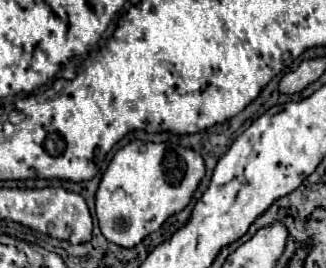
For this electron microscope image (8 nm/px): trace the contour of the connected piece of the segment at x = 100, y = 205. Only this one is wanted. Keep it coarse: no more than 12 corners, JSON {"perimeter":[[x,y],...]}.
{"perimeter":[[181,145],[119,149],[95,195],[99,229],[133,247],[205,177]]}

